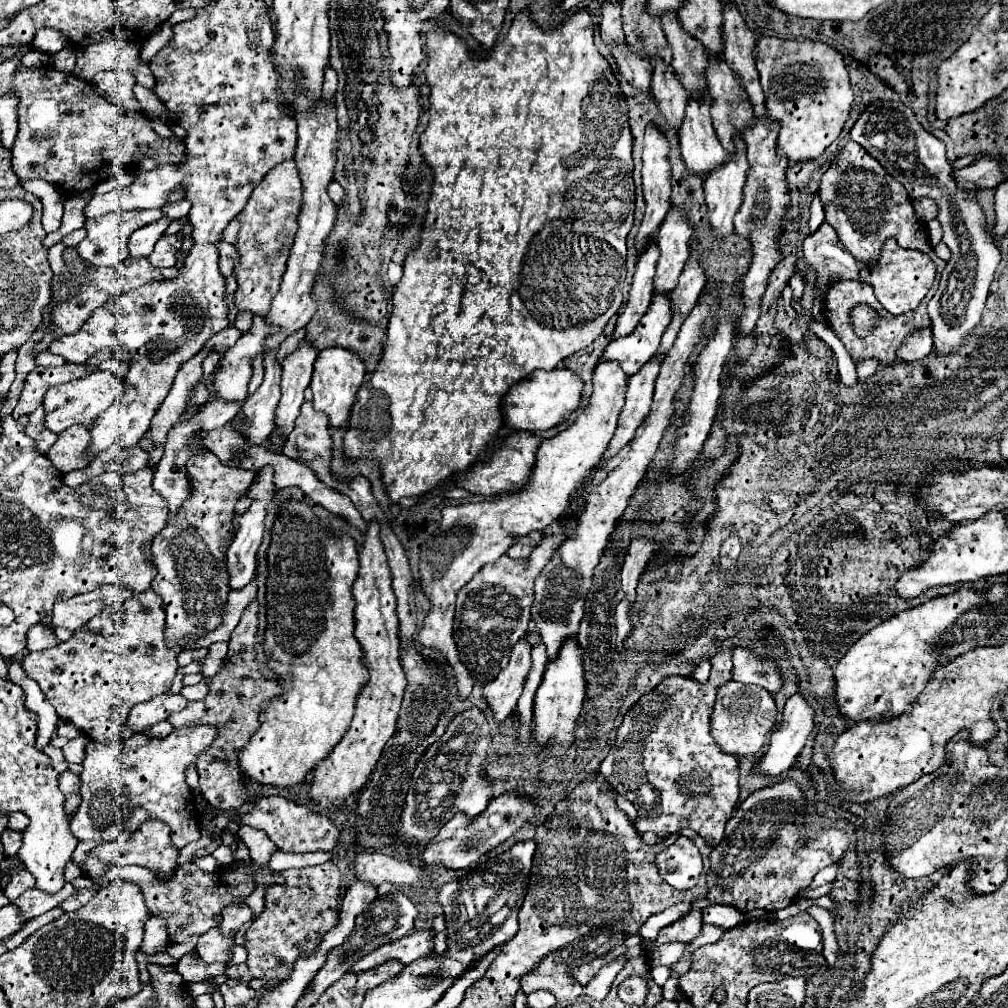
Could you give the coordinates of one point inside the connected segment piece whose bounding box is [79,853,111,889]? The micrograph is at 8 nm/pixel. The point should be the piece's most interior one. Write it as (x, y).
(93, 868)

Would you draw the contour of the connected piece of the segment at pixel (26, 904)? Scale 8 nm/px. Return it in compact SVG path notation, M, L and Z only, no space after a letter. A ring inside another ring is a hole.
M65 883L65 887L55 895L47 895L47 893L39 891L39 889L27 889L13 903L23 911L23 917L29 921L29 919L39 917L39 915L47 913L49 909L57 907L61 901L65 901L69 895L73 895L73 891L75 891L75 887L71 883Z

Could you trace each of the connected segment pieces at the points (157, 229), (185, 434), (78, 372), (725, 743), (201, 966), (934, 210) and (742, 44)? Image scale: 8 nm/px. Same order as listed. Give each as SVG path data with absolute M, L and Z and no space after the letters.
M165 217L165 219L153 221L153 223L145 225L145 227L139 227L139 229L131 235L131 239L129 239L131 257L147 257L147 255L153 251L157 239L159 239L159 237L163 235L163 231L169 227L169 223L171 223L171 219Z
M191 421L175 423L175 427L171 427L171 431L167 433L165 455L155 467L153 489L169 503L169 515L175 515L181 503L191 495L185 461L191 455L203 451L201 447L189 447L189 439L193 437L193 433L195 427L191 425Z
M65 363L61 367L35 367L29 373L29 379L23 387L21 399L19 399L19 403L13 411L13 417L19 419L23 415L31 415L31 411L35 411L43 403L43 395L47 393L49 387L81 379L83 375L89 375L95 369L97 367L91 367L91 365L85 365L85 363L83 365Z
M725 683L719 687L717 703L713 707L711 715L711 735L721 745L725 753L731 753L735 757L751 755L763 749L767 733L775 727L777 707L769 691L763 691L763 687L755 685L743 685L743 683Z
M189 953L183 959L179 959L177 971L185 977L187 983L197 983L197 981L207 981L207 979L215 979L215 977L223 975L225 965L223 963L207 965L203 961L195 961L193 953Z
M921 197L921 199L915 199L911 203L915 207L915 215L919 215L919 219L923 219L923 223L929 223L939 213L937 203L933 199L929 199L929 197Z
M733 3L723 5L723 35L725 35L725 51L723 59L729 63L737 79L741 81L741 87L749 95L749 101L755 111L765 111L763 91L759 85L759 75L755 69L753 49L755 49L755 35L747 29L745 21L741 19L737 7Z

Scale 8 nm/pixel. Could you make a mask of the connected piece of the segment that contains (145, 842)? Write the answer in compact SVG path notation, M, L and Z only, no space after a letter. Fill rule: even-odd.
M151 819L143 825L139 825L137 831L129 837L129 841L125 841L125 843L105 843L105 859L111 861L111 863L117 863L117 865L145 867L151 873L155 873L157 879L169 881L177 871L177 859L179 859L179 849L173 847L169 833L171 833L171 829L167 827L167 823Z

